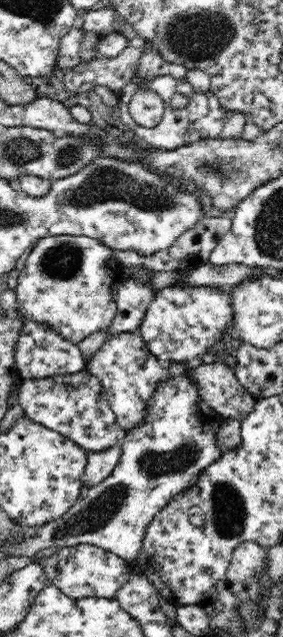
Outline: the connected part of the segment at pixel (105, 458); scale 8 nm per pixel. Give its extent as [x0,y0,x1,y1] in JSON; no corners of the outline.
[81,445,120,488]

